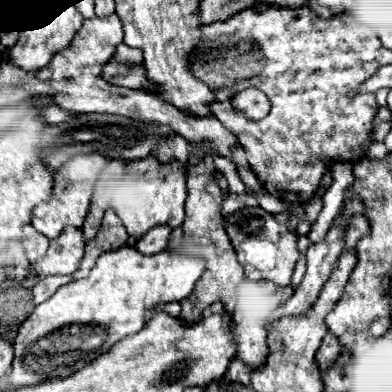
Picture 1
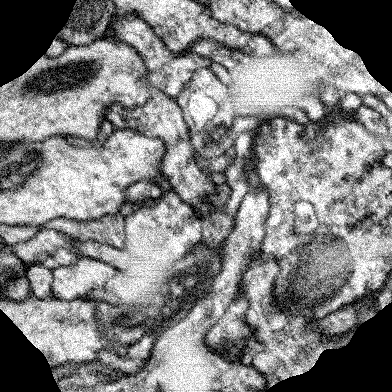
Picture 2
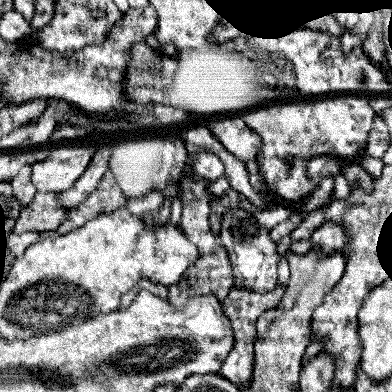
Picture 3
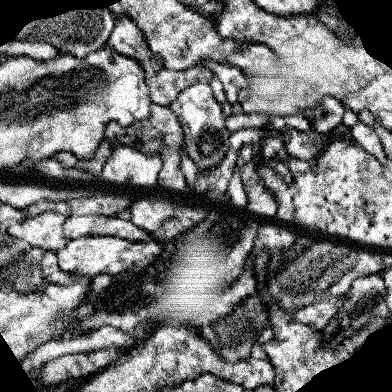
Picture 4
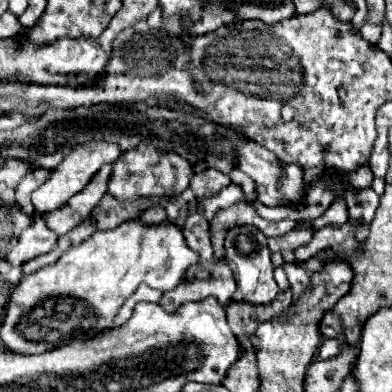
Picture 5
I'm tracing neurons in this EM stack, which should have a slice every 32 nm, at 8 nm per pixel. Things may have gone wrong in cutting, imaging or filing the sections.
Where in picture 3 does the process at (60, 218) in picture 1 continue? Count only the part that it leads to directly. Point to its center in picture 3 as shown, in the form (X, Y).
(61, 170)

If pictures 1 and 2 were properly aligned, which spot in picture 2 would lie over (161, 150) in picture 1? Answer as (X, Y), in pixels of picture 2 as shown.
(192, 255)

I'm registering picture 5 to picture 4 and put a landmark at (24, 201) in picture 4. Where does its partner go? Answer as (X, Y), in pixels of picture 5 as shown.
(37, 272)

